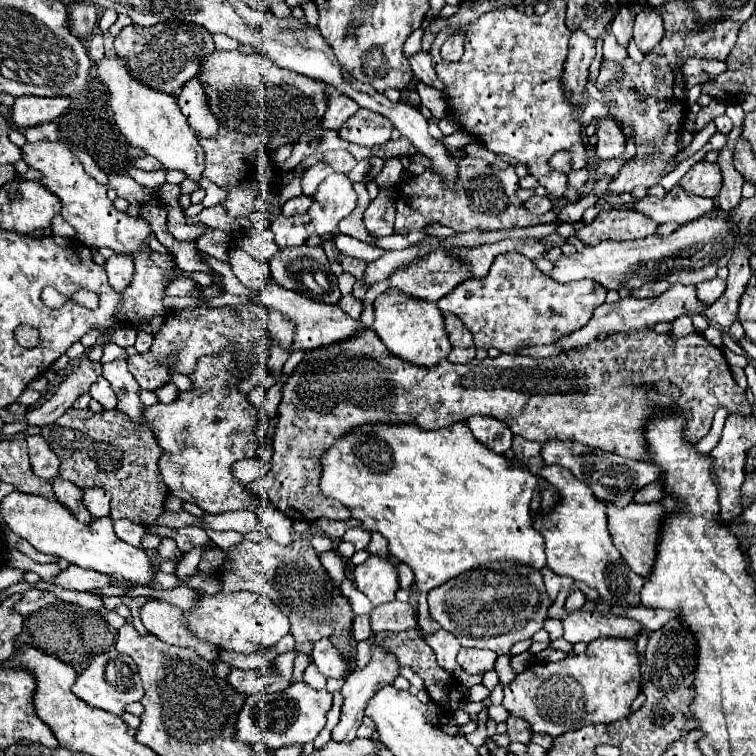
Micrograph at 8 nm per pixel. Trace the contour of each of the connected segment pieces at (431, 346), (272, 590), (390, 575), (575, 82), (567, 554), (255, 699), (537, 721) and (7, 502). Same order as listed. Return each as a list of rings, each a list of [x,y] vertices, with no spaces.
[[[382,293],[374,301],[374,325],[372,329],[378,333],[380,341],[388,347],[388,351],[412,365],[418,367],[434,367],[438,361],[450,355],[450,339],[444,327],[444,317],[438,313],[438,307],[426,303],[422,299],[414,299],[402,293]]]
[[[244,539],[234,549],[230,549],[230,557],[234,559],[232,569],[220,571],[222,591],[246,589],[270,597],[288,615],[296,643],[330,637],[342,653],[348,655],[356,651],[356,641],[350,633],[354,619],[350,603],[342,597],[340,587],[332,585],[308,539],[296,539],[286,547],[276,545],[274,541],[252,543]]]
[[[368,557],[354,569],[356,589],[360,589],[374,607],[394,601],[398,591],[398,573],[390,561],[380,557]]]
[[[574,29],[570,37],[570,51],[564,63],[564,89],[572,95],[574,103],[582,103],[582,95],[588,81],[588,65],[594,57],[596,39],[582,33],[582,29]]]
[[[514,437],[512,451],[518,461],[524,461],[534,473],[538,473],[548,483],[552,483],[560,495],[560,503],[548,515],[536,521],[536,529],[542,533],[546,543],[548,567],[558,575],[568,575],[574,581],[582,581],[594,587],[602,599],[614,601],[624,607],[640,605],[640,589],[644,585],[644,577],[628,569],[626,563],[622,561],[622,555],[614,547],[606,523],[606,505],[598,501],[590,491],[590,487],[578,481],[568,469],[556,465],[544,465],[540,461],[538,443],[526,441],[522,437]]]
[[[296,681],[280,693],[256,693],[246,697],[244,707],[236,721],[238,739],[244,743],[266,743],[270,749],[286,745],[304,745],[316,739],[320,729],[326,725],[326,713],[332,705],[332,693],[326,689],[316,691],[304,681]]]
[[[598,639],[588,643],[586,653],[566,657],[564,661],[558,663],[532,663],[526,667],[512,683],[504,685],[504,701],[502,705],[506,707],[508,713],[524,719],[530,723],[534,733],[548,733],[550,737],[558,737],[566,731],[580,729],[588,723],[612,723],[630,713],[632,701],[636,699],[640,691],[640,663],[636,657],[636,643],[632,639]]]
[[[12,491],[2,499],[2,519],[6,521],[12,533],[26,539],[38,551],[62,557],[82,569],[106,573],[110,577],[136,585],[148,585],[156,579],[156,567],[152,559],[140,547],[120,541],[112,529],[110,517],[94,519],[90,525],[84,525],[76,521],[76,517],[68,509],[64,509],[64,505],[60,505],[58,501],[40,495],[26,495]]]

